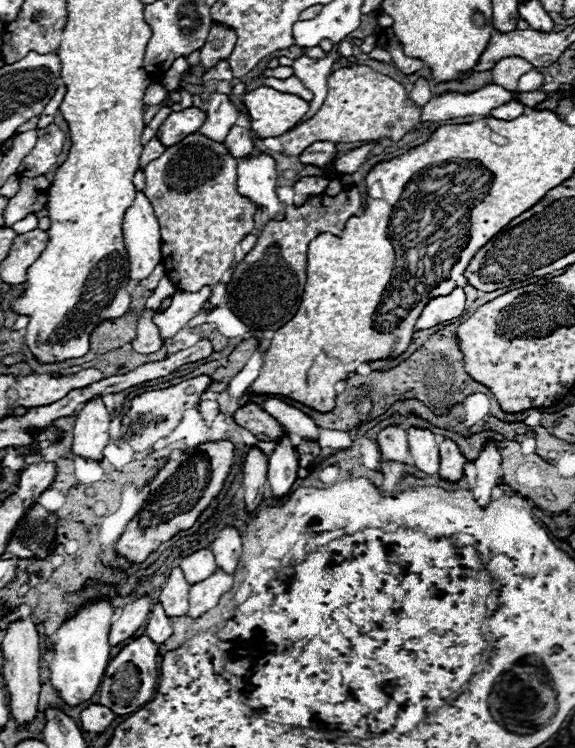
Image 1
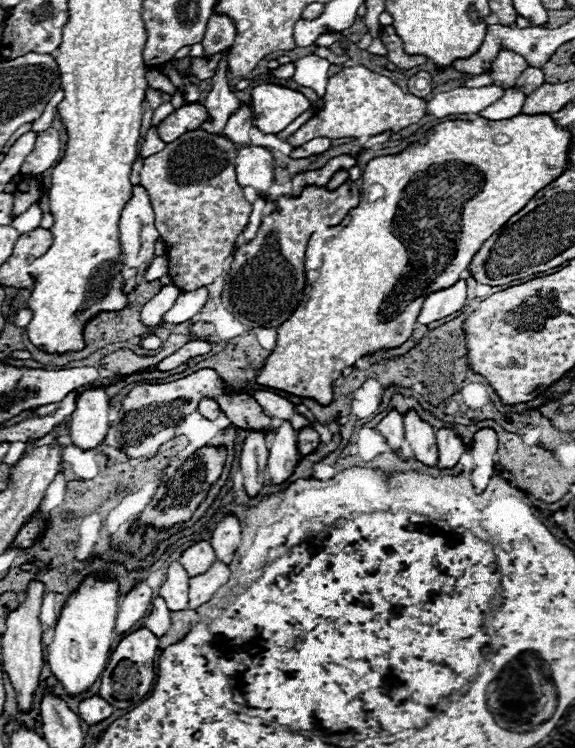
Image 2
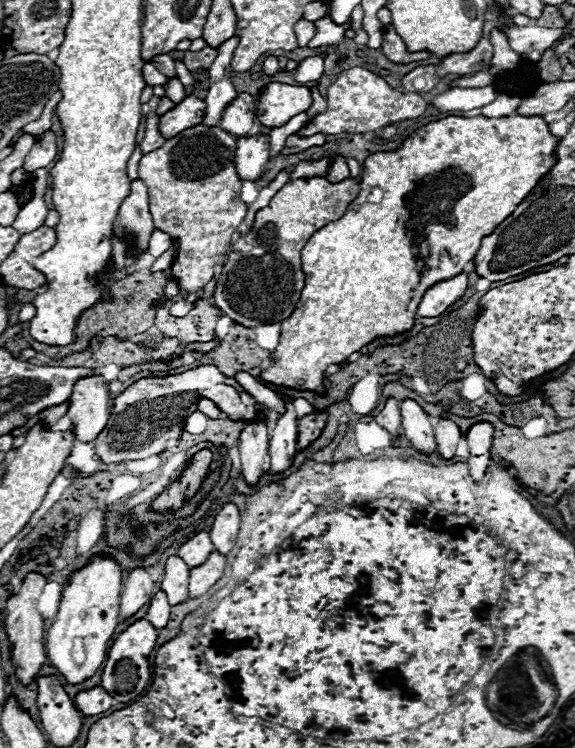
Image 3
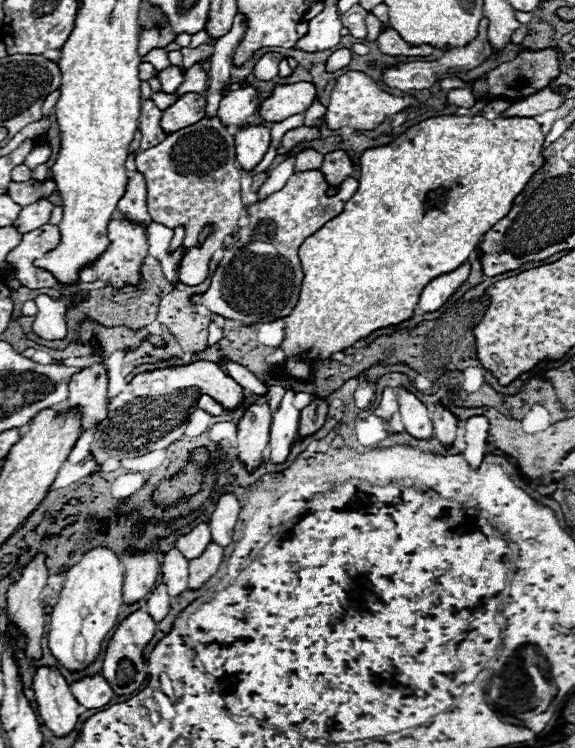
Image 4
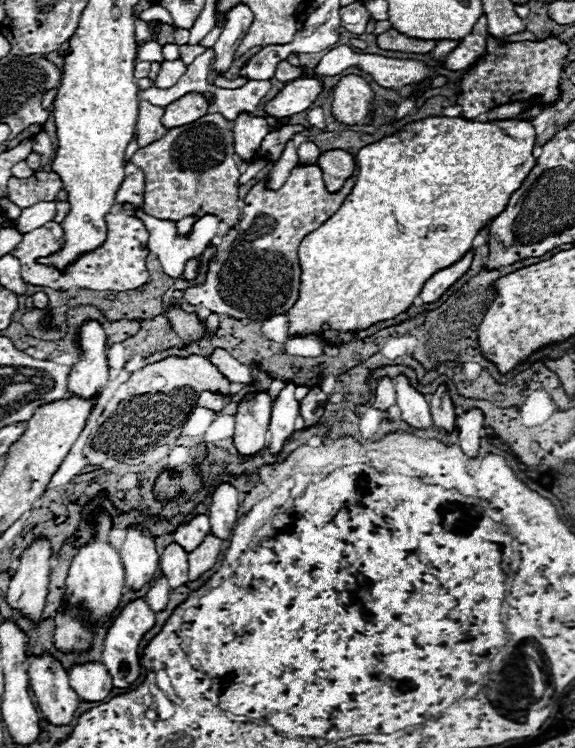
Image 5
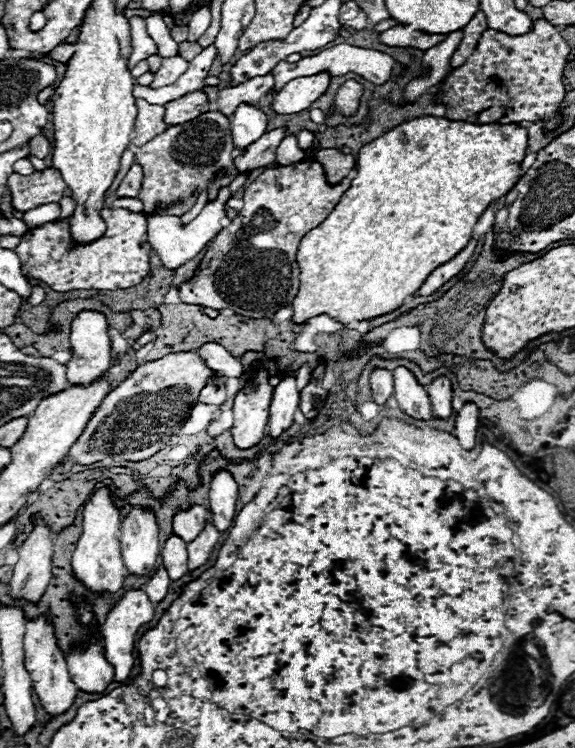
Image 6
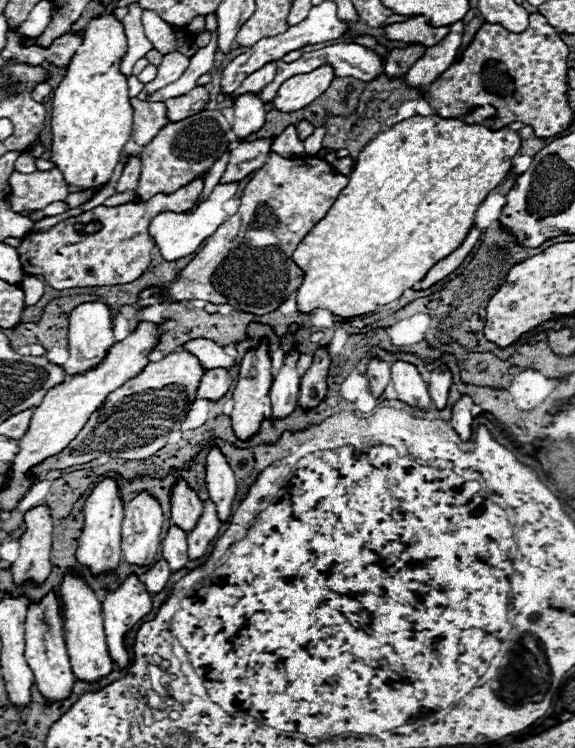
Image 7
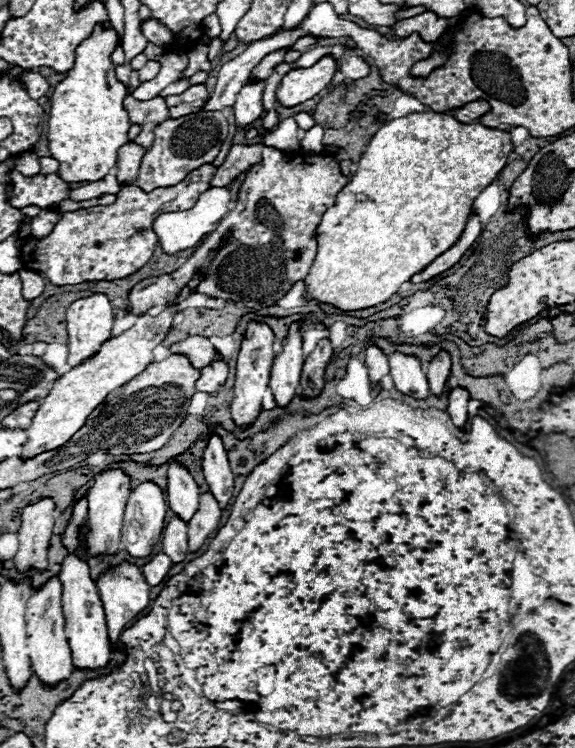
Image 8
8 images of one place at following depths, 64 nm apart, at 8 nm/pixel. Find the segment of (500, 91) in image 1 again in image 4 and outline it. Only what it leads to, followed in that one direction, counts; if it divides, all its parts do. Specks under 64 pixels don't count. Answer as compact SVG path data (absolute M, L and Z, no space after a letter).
M456 88L448 94L448 104L452 106L462 106L462 108L470 108L474 104L474 96L468 88Z

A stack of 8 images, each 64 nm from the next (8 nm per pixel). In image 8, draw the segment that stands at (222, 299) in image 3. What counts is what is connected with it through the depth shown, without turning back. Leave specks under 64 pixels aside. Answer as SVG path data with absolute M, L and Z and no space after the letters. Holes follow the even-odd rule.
M264 146L262 162L248 168L244 176L234 210L220 220L220 226L204 238L204 244L176 272L140 280L128 294L128 312L140 314L150 306L172 302L196 270L206 274L196 292L244 302L244 306L256 310L278 302L294 282L306 278L318 250L316 228L328 206L334 204L338 192L348 182L350 178L340 172L340 164L334 156L304 156L304 160L290 160L282 150ZM228 228L234 240L216 250L220 236ZM296 254L300 254L298 260L294 258Z

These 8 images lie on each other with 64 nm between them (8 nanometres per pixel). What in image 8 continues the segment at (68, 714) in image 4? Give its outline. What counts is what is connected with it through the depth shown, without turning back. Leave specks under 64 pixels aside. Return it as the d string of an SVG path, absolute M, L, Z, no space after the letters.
M58 576L46 580L36 592L32 592L26 604L26 630L28 630L28 656L32 670L42 682L54 684L70 676L72 672L72 650L66 638L66 624L62 612L62 582Z

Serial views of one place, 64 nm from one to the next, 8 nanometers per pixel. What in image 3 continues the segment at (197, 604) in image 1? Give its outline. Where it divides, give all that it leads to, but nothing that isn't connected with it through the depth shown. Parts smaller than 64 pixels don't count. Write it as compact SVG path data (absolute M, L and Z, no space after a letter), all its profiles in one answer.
M214 550L204 564L192 568L190 570L190 586L188 586L190 598L198 598L198 596L206 594L208 588L222 576L224 566L226 566L226 558Z

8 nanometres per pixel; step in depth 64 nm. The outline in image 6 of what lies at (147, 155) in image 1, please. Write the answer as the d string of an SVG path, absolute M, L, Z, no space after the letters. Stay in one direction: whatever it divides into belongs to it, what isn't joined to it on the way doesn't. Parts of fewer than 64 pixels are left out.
M136 98L136 108L138 108L138 116L136 116L136 128L134 128L132 142L138 146L144 146L148 140L164 132L168 124L164 124L164 106L148 104L146 100Z

